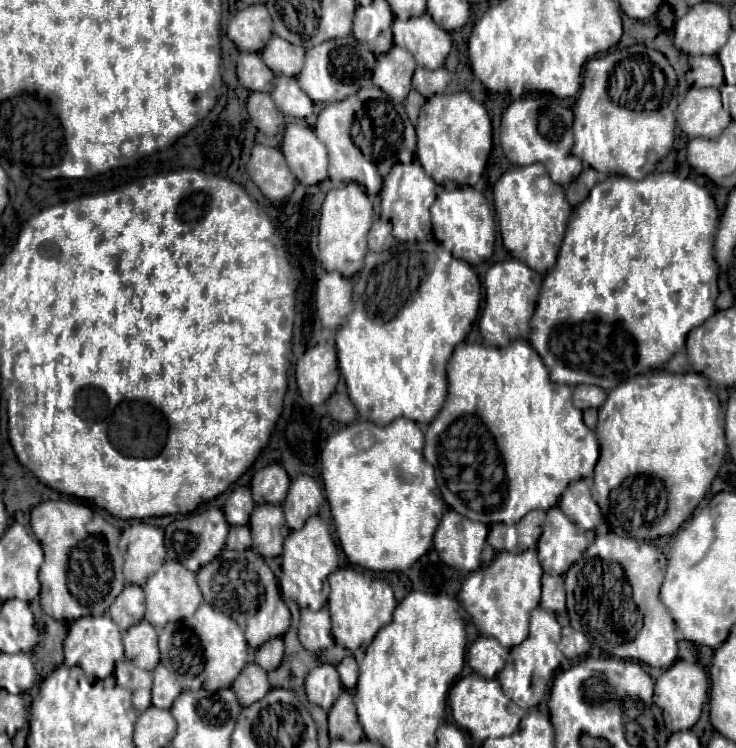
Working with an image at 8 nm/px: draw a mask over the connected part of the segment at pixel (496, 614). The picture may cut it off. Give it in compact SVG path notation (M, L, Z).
M525 550L521 554L497 552L495 560L487 568L467 576L461 584L459 598L483 636L493 636L505 648L513 648L529 636L529 614L541 600L541 576L543 568L537 560L537 550Z

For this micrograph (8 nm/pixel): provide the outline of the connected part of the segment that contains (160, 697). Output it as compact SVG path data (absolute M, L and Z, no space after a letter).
M163 664L153 670L153 706L171 708L173 700L181 694L181 686L173 672L169 672Z

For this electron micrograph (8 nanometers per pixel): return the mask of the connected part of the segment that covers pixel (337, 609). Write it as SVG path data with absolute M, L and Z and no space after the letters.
M339 568L329 576L331 594L329 594L329 610L333 620L333 638L339 646L355 652L361 644L369 644L377 630L391 622L393 610L397 606L393 588L379 578L373 578L355 568Z

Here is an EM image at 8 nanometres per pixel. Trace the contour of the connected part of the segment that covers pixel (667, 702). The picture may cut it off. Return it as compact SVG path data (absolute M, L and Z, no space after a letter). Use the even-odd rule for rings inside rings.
M677 660L669 670L665 670L657 678L653 702L663 708L663 720L671 732L689 730L697 724L703 704L707 700L707 688L709 688L709 682L707 682L705 670L699 664L689 664L685 660Z

